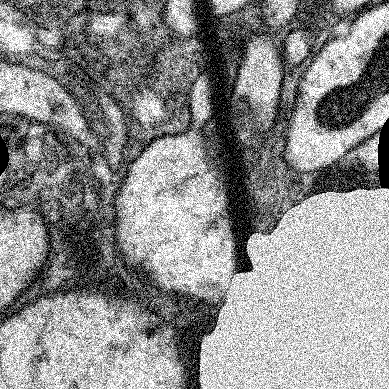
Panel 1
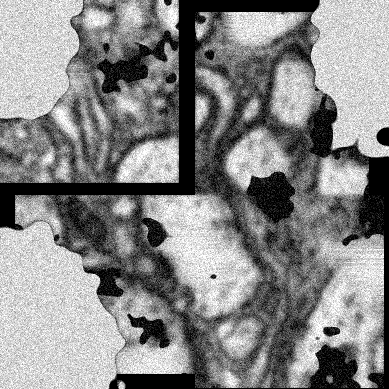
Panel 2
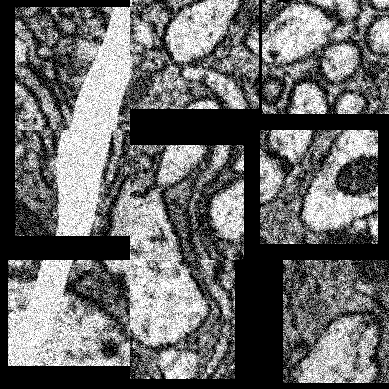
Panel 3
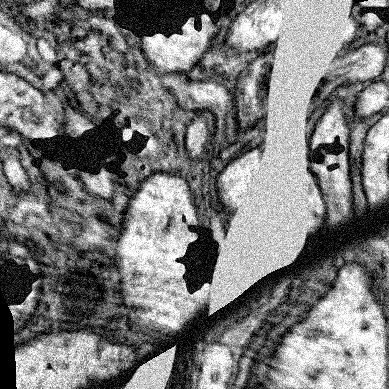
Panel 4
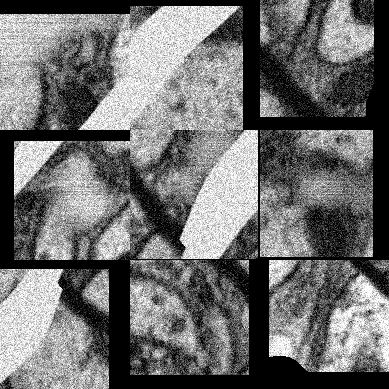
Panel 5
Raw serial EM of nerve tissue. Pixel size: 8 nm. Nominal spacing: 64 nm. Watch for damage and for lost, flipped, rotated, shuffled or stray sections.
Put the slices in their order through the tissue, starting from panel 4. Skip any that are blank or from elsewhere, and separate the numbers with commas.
4, 5, 1, 3, 2

